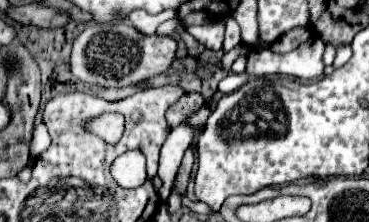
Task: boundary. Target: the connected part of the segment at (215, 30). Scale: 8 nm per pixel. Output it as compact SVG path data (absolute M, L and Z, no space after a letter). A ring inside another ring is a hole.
M218 21L206 23L206 25L196 25L196 27L186 27L186 31L196 37L204 47L212 49L212 51L220 51L222 49L222 41L224 41L224 25Z

